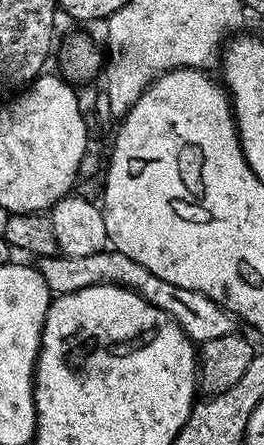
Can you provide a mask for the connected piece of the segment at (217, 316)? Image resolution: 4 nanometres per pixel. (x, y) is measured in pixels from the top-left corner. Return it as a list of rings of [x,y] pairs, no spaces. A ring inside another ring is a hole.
[[[107,248],[93,253],[92,256],[70,256],[59,252],[47,258],[37,259],[36,265],[44,276],[44,284],[48,284],[51,295],[71,294],[80,292],[80,288],[92,288],[103,284],[123,286],[144,296],[144,300],[160,308],[160,312],[168,312],[168,316],[172,316],[172,320],[180,324],[180,328],[195,344],[235,333],[234,315],[229,314],[220,304],[208,300],[208,296],[200,292],[192,292],[192,288],[180,288],[176,284],[168,284],[168,280],[160,280],[156,272],[148,272],[144,264],[136,264],[132,256],[124,256],[124,252],[119,250]]]

